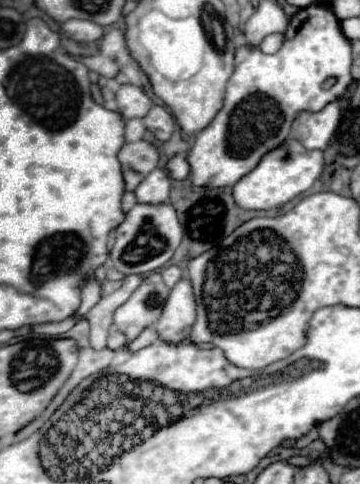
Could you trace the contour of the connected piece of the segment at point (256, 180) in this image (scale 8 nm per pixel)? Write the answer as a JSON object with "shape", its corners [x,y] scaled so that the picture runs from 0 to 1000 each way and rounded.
{"shape":[[[797,287],[781,304],[747,312],[725,337],[686,357],[653,386],[647,407],[669,432],[758,432],[775,428],[825,403],[864,390],[864,382],[897,357],[897,312],[858,312],[825,287]]]}

